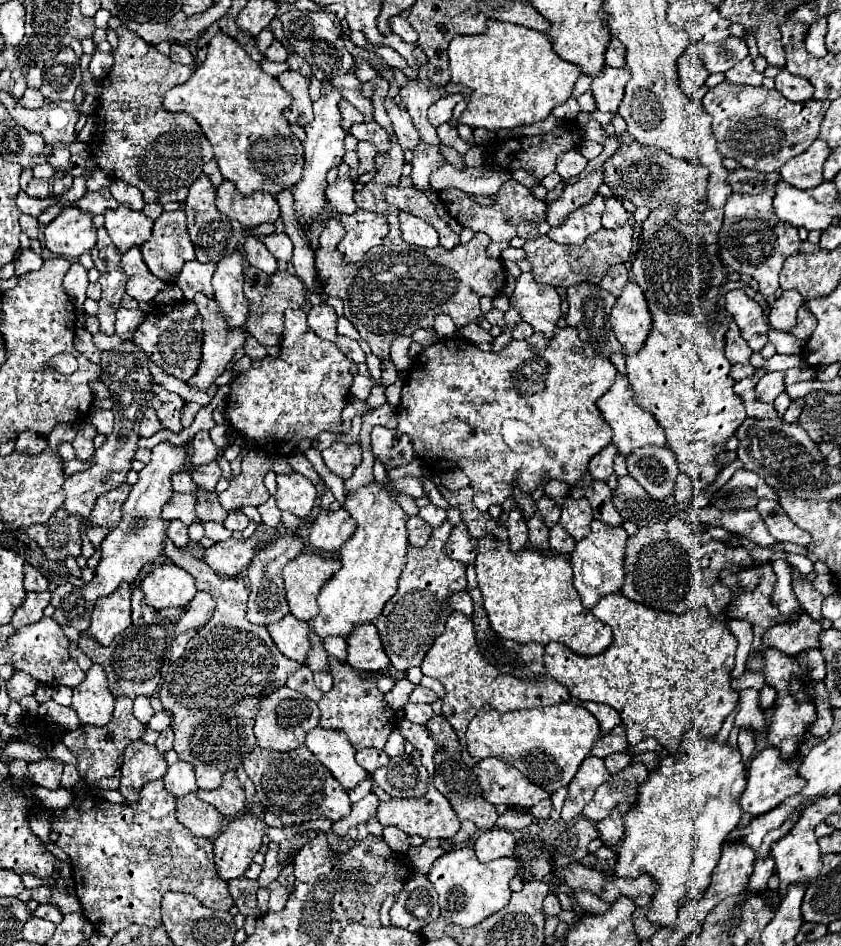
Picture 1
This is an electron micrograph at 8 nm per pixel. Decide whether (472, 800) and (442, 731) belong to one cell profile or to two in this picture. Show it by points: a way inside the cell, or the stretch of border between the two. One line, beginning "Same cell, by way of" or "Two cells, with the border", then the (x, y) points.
Same cell, by way of (455, 769)

